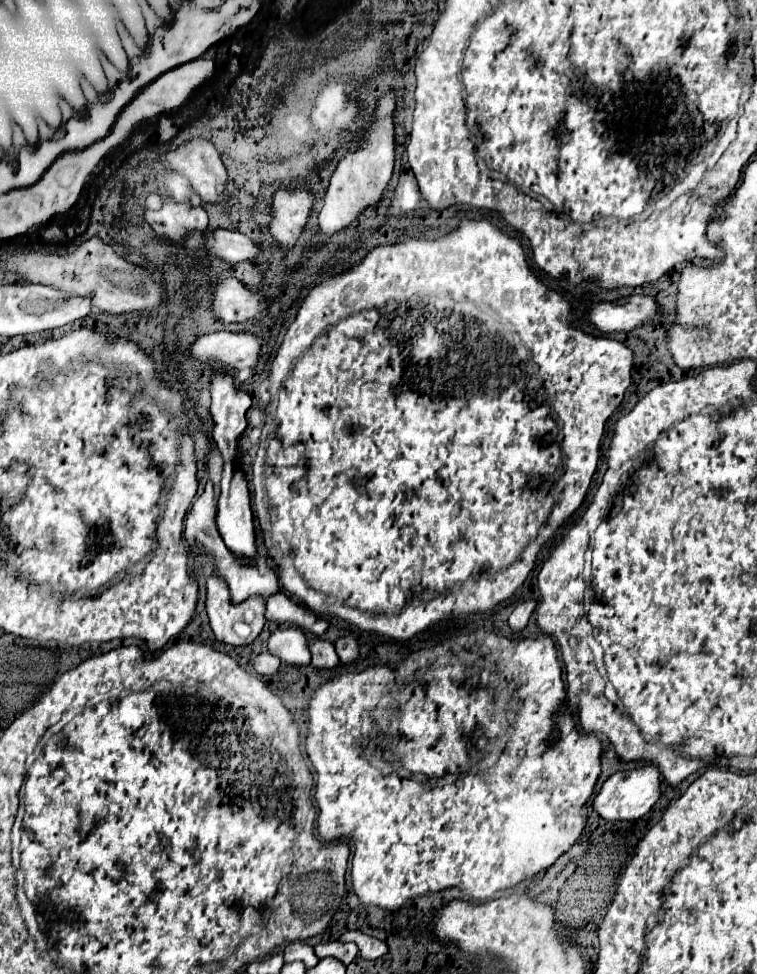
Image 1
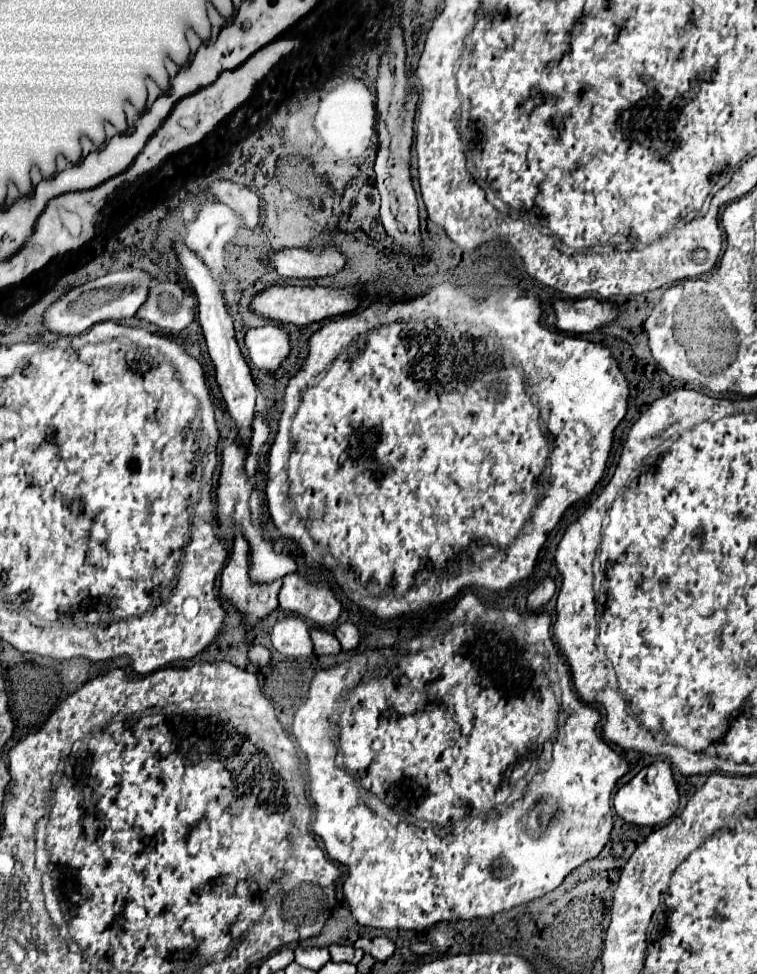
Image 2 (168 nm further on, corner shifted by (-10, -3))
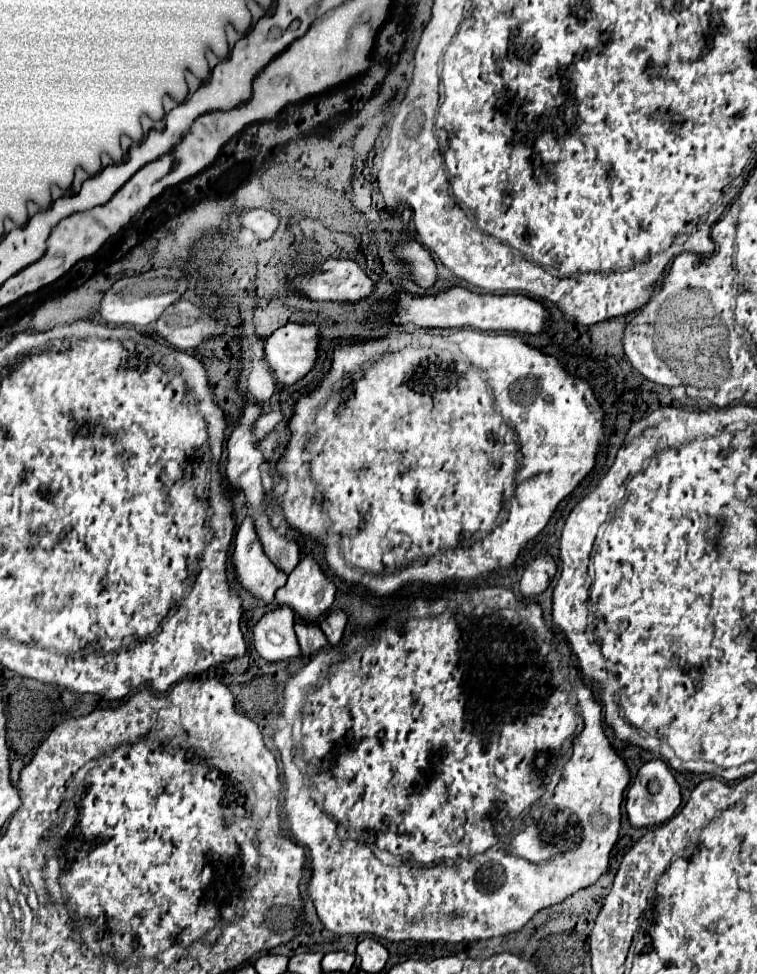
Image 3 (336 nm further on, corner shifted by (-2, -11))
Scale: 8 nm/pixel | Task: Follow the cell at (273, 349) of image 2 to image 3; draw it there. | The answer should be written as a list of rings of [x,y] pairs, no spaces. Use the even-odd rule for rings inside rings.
[[[288,323],[266,339],[264,359],[280,383],[284,383],[282,373],[292,373],[286,375],[286,385],[294,385],[312,371],[318,359],[320,339],[322,331],[314,323]]]

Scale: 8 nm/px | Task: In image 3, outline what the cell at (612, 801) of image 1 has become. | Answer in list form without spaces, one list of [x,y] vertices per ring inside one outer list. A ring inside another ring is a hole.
[[[654,759],[654,761],[648,761],[638,771],[634,783],[630,785],[628,795],[626,795],[626,813],[628,813],[630,823],[640,829],[640,827],[660,825],[660,823],[668,821],[676,813],[676,809],[680,807],[680,803],[682,803],[680,785],[674,779],[668,763],[662,761],[662,759]]]

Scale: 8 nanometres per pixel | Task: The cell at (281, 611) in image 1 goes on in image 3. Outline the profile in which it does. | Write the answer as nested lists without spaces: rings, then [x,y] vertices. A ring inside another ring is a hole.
[[[308,553],[288,575],[286,585],[276,591],[276,603],[288,605],[306,621],[316,621],[320,615],[328,613],[334,593],[334,581],[322,571],[314,553]]]

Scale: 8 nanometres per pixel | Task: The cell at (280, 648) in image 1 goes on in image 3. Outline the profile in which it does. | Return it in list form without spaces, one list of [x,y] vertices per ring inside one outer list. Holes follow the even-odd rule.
[[[280,605],[260,617],[254,625],[254,649],[266,661],[284,661],[300,655],[294,633],[294,611]]]

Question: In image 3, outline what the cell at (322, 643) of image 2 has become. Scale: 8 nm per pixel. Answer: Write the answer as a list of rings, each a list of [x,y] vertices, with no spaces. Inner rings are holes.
[[[298,621],[296,623],[296,635],[298,635],[298,641],[300,641],[302,655],[314,655],[328,645],[326,635],[322,633],[322,629],[316,623]]]

